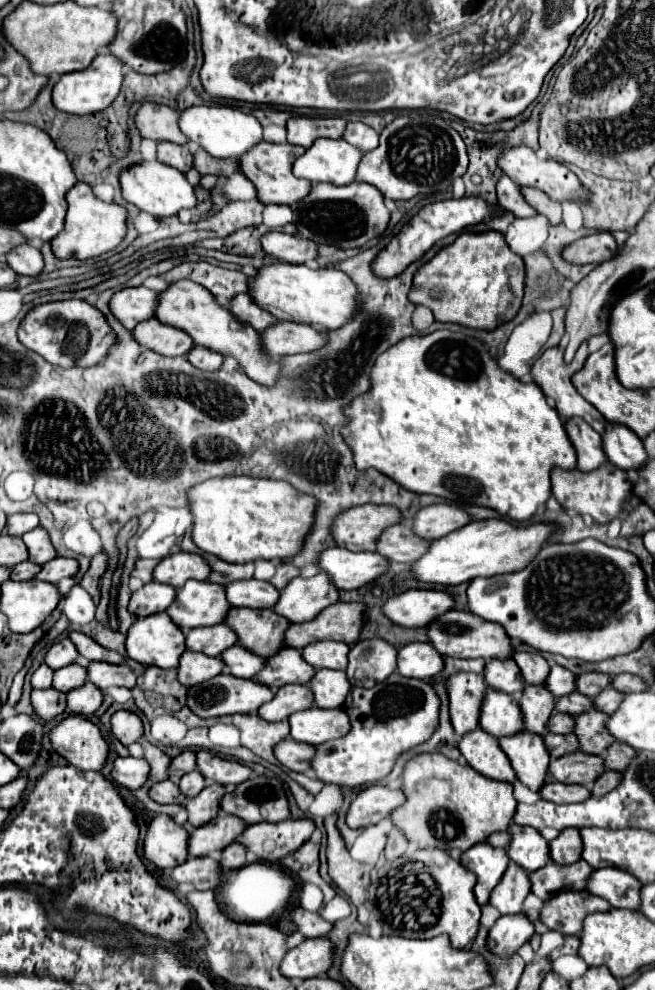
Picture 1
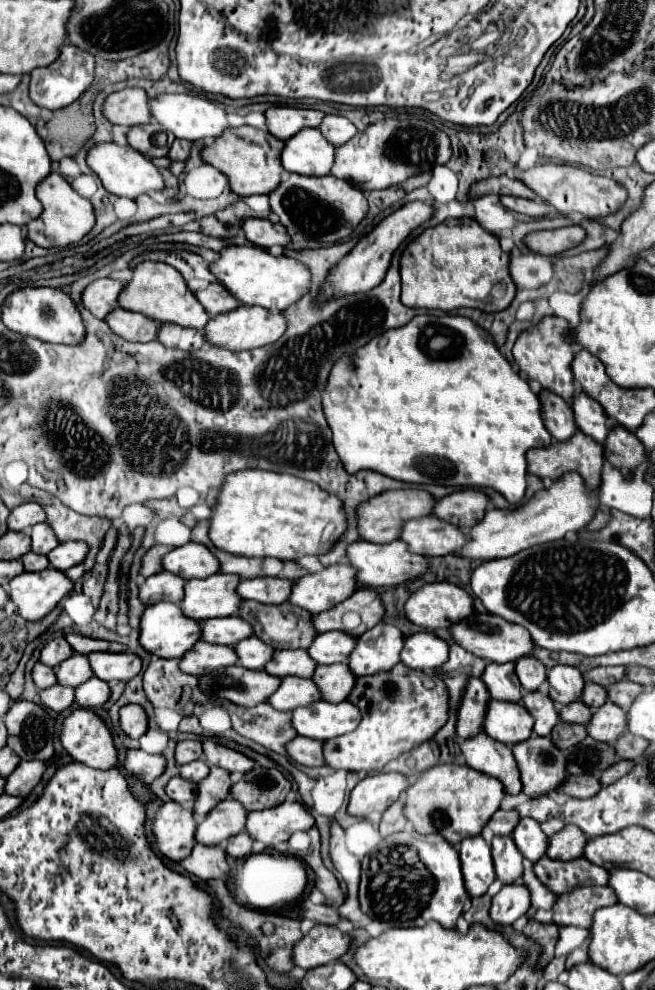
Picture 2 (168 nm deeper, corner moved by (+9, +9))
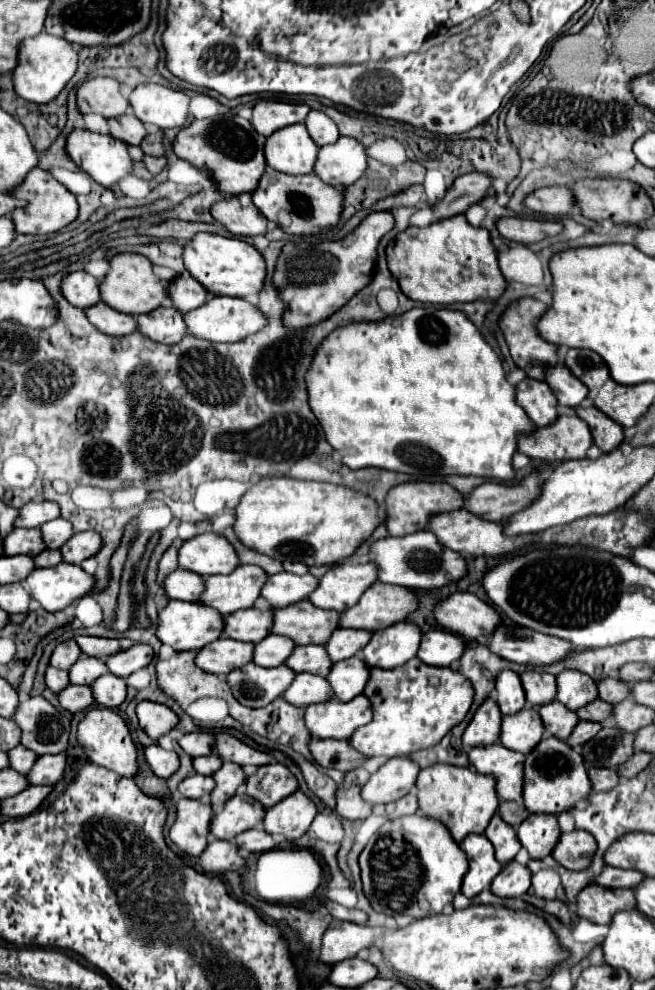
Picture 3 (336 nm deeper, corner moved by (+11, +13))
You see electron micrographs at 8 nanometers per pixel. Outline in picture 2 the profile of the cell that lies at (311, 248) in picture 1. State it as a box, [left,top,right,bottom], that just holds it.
[241,217,289,247]

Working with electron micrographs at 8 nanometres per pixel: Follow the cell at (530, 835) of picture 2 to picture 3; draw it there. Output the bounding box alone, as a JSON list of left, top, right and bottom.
[517,815,561,859]

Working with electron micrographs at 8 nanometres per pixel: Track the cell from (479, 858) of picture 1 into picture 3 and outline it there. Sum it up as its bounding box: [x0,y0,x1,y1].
[461,835,501,899]

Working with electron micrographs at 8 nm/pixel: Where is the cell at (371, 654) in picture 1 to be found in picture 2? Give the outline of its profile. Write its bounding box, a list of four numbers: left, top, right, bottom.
[349,623,405,677]

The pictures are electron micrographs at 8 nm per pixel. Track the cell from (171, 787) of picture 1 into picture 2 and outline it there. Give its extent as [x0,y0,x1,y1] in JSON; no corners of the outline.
[165,777,197,803]

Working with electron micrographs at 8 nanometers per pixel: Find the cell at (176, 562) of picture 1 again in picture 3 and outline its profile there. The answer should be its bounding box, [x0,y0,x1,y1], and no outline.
[179,533,239,577]

